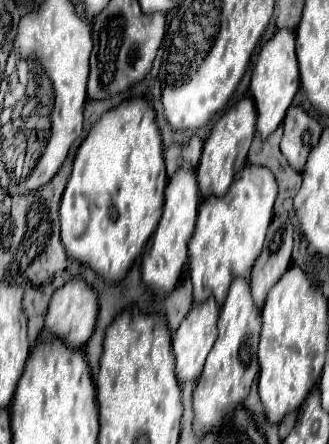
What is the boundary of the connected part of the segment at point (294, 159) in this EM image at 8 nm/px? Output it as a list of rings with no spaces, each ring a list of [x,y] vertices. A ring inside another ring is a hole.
[[[292,105],[284,117],[284,137],[280,143],[280,149],[288,163],[296,169],[302,171],[310,147],[304,143],[304,133],[308,131],[310,125],[310,115],[306,109],[300,105]]]

